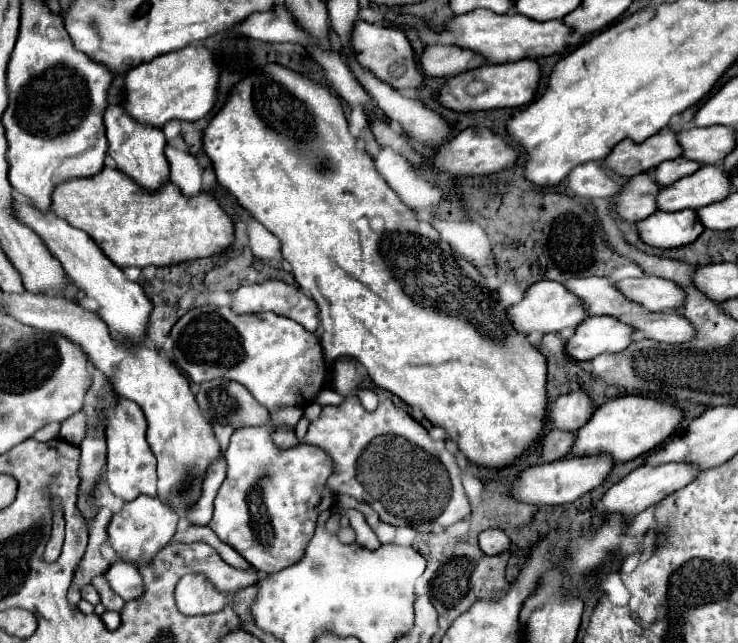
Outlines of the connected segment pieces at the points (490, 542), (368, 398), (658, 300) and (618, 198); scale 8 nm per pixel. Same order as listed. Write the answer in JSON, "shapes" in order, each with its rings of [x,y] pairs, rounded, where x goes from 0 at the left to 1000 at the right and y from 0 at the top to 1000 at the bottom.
{"shapes":[[[[656,824],[650,834],[650,852],[659,858],[659,862],[678,862],[688,852],[691,846],[691,837],[680,827],[680,824]]],[[[488,607],[485,610],[485,619],[488,619],[488,625],[491,625],[491,631],[496,635],[496,638],[509,638],[509,631],[512,631],[512,616],[504,610],[504,607]]],[[[870,429],[870,432],[851,432],[835,439],[835,448],[856,470],[867,473],[881,485],[897,482],[916,482],[927,470],[927,451],[919,448],[913,439],[889,432],[889,429]]],[[[864,271],[846,283],[843,295],[832,305],[835,333],[846,345],[864,345],[889,330],[889,302],[894,289],[878,274]]]]}

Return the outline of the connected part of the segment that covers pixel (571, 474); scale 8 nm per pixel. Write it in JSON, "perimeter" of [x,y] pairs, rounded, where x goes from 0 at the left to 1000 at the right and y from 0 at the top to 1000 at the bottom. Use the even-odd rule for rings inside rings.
{"perimeter":[[[791,709],[791,712],[762,712],[743,722],[729,722],[707,731],[696,750],[691,771],[713,784],[772,784],[789,768],[813,756],[827,737],[832,719],[821,709]]]}

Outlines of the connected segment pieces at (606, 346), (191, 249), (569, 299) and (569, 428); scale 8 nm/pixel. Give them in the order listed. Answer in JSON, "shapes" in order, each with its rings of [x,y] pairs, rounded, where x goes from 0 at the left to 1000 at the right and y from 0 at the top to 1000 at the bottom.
{"shapes":[[[[797,491],[767,532],[772,557],[791,563],[813,551],[843,547],[854,535],[856,507],[829,491]]],[[[141,261],[125,277],[111,280],[92,280],[89,286],[81,286],[79,295],[70,299],[70,320],[68,327],[89,339],[92,348],[100,355],[108,355],[125,367],[125,373],[138,386],[138,392],[160,414],[228,414],[249,404],[290,398],[301,392],[306,383],[312,383],[317,370],[317,348],[314,339],[295,320],[295,314],[285,305],[271,299],[268,305],[252,308],[233,283],[220,289],[214,299],[201,299],[190,292],[184,283],[179,283],[171,271],[165,271],[157,261]]],[[[734,435],[726,439],[724,445],[718,445],[710,457],[710,463],[688,479],[688,495],[696,504],[696,510],[707,519],[721,519],[721,516],[762,516],[764,510],[780,510],[791,495],[794,495],[794,482],[789,479],[786,467],[780,460],[775,460],[764,442],[759,439],[745,439],[745,435]]],[[[772,610],[767,616],[756,616],[745,628],[743,659],[748,666],[764,672],[780,672],[799,650],[799,619],[791,610]]]]}

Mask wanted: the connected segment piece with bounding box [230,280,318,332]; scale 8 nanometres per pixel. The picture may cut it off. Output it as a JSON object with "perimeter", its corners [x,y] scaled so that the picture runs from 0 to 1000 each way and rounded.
{"perimeter":[[[355,435],[350,442],[328,442],[320,451],[312,454],[314,460],[314,482],[322,488],[350,488],[350,485],[374,485],[393,498],[401,498],[409,504],[417,516],[428,516],[431,510],[431,479],[428,470],[409,457],[401,445],[393,445],[379,435]]]}

